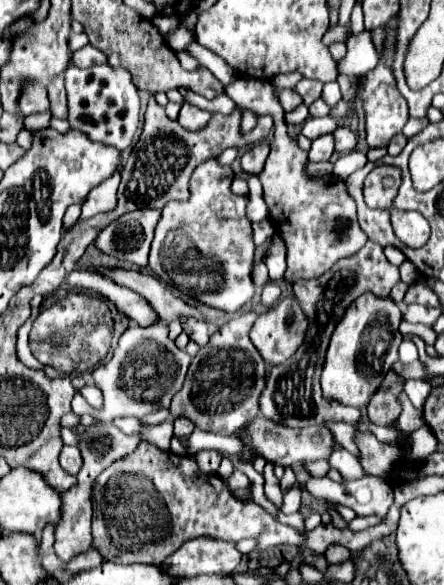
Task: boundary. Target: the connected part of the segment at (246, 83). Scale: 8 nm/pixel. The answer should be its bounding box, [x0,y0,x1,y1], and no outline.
[226,77,368,283]

